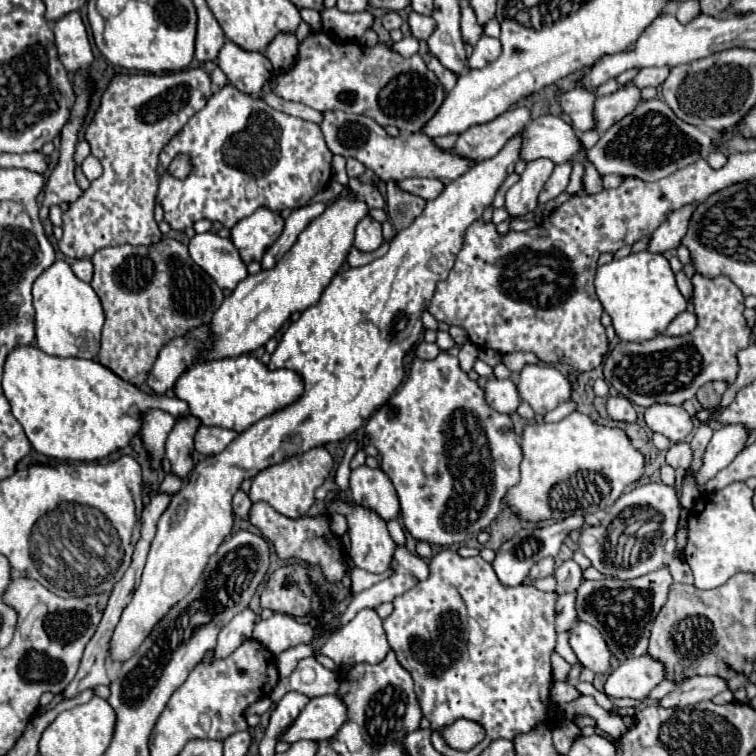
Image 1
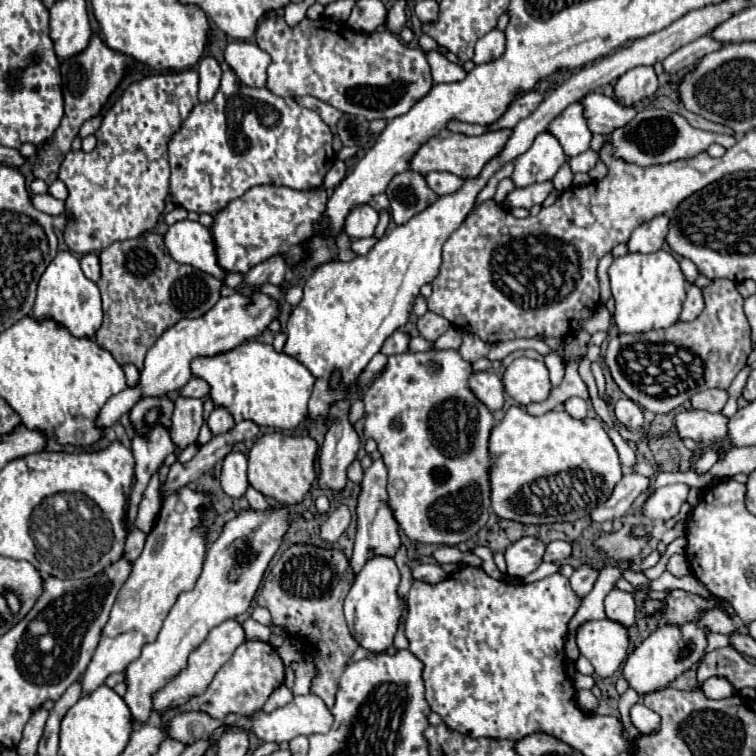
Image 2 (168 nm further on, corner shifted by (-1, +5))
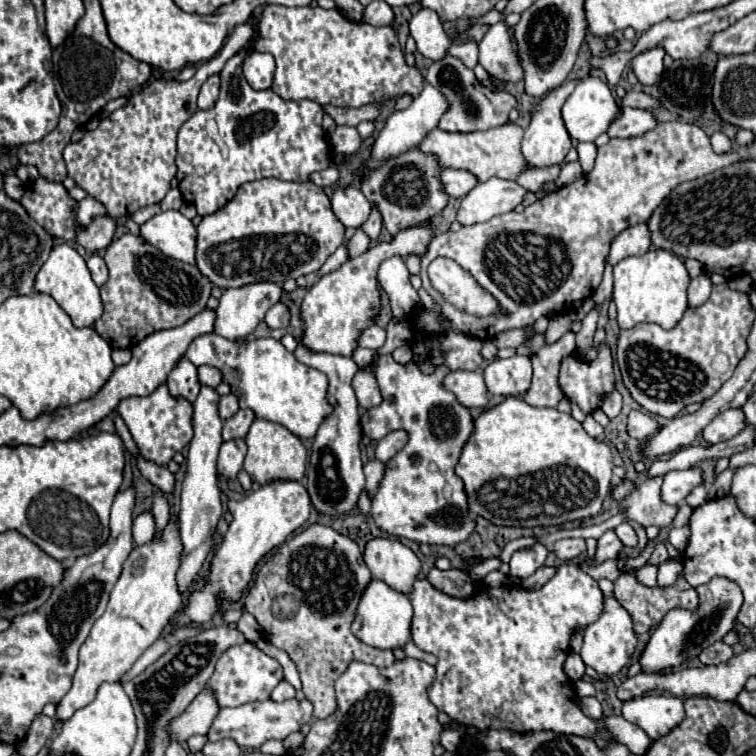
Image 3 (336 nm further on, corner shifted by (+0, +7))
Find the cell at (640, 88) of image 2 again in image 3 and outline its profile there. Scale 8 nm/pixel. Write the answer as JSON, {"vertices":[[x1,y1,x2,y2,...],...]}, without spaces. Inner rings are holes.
{"vertices":[[654,46,638,56,632,58,632,68,634,68,634,74,638,76,640,84,644,86,650,86,658,80,658,74,662,74,664,66,662,66,662,60,664,60,664,48,662,46]]}

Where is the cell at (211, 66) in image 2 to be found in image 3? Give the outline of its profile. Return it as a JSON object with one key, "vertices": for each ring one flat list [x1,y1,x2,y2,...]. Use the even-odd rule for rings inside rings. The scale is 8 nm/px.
{"vertices":[[214,74,210,76,202,88,200,88,200,94,198,94,198,108,200,110,208,110,216,104,216,98,218,98,218,90,220,90,220,78]]}

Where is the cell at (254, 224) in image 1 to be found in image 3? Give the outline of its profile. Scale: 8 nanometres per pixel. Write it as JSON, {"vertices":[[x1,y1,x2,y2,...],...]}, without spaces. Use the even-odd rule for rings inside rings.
{"vertices":[[276,178,254,180,242,184,234,200,218,212,204,216,196,226,196,268,220,290,240,288,254,282,282,284,288,278,306,276,316,272,330,254,344,242,344,224,334,216,330,198,312,182,284,182]]}

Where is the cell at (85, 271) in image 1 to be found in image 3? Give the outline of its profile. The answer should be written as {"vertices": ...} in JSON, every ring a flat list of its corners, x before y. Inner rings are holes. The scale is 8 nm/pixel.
{"vertices":[[92,254,90,260,88,260,88,268,92,272,92,280,102,286,106,280,108,280,108,268,106,268,106,262,100,254]]}

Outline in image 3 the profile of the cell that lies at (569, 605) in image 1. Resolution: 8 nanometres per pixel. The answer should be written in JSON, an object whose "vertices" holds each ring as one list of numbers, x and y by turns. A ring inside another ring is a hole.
{"vertices":[[606,530,606,532,602,534,602,538,598,540,596,560,594,560,594,562,588,562,588,564,590,564,590,566,598,566,600,562,604,562,604,560,608,560,608,558,618,558,622,546,624,546,624,544,622,544,620,538,616,536,616,532,614,532,614,530]]}

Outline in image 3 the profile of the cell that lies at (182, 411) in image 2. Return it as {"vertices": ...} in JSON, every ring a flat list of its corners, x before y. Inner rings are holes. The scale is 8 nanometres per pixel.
{"vertices":[[182,356,178,360,178,364,172,368,166,384,168,384,172,396,182,396,182,398,194,402,200,392,198,368,194,364,190,364,190,360,186,356]]}

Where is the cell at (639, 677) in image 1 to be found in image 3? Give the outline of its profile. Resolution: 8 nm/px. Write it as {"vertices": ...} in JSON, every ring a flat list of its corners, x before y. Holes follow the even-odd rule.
{"vertices":[[716,576,708,584,698,586,696,590,700,596,700,604,696,610,672,608,664,616,664,620,654,628,650,642,646,644,646,650,642,652,642,658,640,658,644,672,664,672,668,668,676,668,676,666,688,662,688,658,698,656,710,644,722,640,726,636,726,632,730,632,734,628,736,616,744,602,740,586,724,576]]}

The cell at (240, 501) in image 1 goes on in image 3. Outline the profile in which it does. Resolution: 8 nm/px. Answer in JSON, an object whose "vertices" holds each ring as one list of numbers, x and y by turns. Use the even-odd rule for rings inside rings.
{"vertices":[[242,438,222,442,218,454,218,474,224,478,236,478,246,456,246,442]]}

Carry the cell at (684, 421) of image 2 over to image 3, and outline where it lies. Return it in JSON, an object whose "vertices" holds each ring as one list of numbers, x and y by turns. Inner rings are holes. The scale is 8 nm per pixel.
{"vertices":[[732,408,722,414,718,414,706,428,704,428,704,440,708,444,718,444,734,438,738,432,746,428,746,418,742,408]]}

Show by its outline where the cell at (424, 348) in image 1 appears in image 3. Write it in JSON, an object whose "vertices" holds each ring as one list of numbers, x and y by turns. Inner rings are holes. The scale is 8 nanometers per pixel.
{"vertices":[[368,326,368,328,360,334,358,344,360,344,362,348,378,350,378,348,382,348,384,340,386,340,386,332,384,332,382,328,378,328,378,326]]}

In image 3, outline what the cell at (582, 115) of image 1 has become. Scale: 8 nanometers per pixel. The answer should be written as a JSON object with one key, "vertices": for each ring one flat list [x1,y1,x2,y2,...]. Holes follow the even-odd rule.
{"vertices":[[622,106,622,116,614,124,610,124,608,136,610,138,636,138,654,130,656,124,658,120,650,110,636,110,636,108]]}

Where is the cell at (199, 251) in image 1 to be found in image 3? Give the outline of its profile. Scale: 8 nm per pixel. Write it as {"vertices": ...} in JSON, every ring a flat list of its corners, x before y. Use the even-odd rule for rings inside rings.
{"vertices":[[166,210,152,216,140,226,140,236,162,254,180,262,194,264,196,228,178,210]]}

